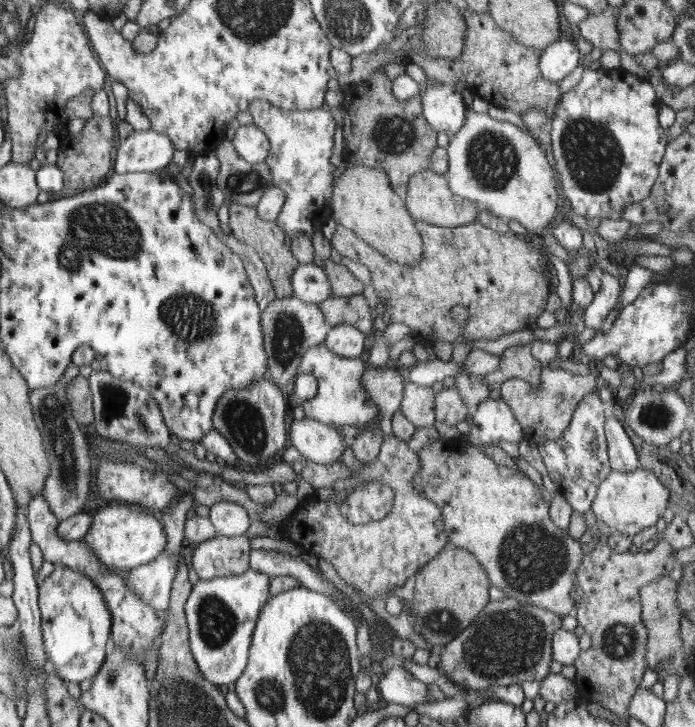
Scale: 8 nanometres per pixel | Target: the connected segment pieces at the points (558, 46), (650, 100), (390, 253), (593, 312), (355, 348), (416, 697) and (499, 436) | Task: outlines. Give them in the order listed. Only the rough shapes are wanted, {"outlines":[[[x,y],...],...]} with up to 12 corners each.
{"outlines":[[[559,40],[542,50],[541,73],[560,83],[582,55],[575,40]],[[585,67],[551,150],[576,214],[651,193],[669,129],[639,75]],[[348,165],[335,180],[332,224],[390,261],[422,255],[385,170]],[[604,272],[600,290],[584,309],[581,327],[603,333],[606,316],[620,304],[619,280]],[[331,327],[324,344],[343,358],[366,356],[370,340],[358,327]],[[400,663],[375,681],[383,704],[434,703]],[[501,398],[477,406],[465,439],[474,445],[528,438]]]}

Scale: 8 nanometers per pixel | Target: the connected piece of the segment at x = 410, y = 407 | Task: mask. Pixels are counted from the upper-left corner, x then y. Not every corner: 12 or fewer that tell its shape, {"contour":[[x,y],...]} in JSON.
{"contour":[[404,383],[400,410],[415,426],[435,420],[431,386]]}

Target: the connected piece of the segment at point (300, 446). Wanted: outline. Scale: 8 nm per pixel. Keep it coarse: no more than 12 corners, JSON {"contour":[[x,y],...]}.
{"contour":[[306,417],[289,418],[287,435],[304,460],[342,458],[338,428]]}

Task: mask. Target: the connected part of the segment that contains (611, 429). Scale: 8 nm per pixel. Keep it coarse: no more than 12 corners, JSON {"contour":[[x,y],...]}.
{"contour":[[616,416],[605,420],[611,470],[641,466],[634,443]]}

